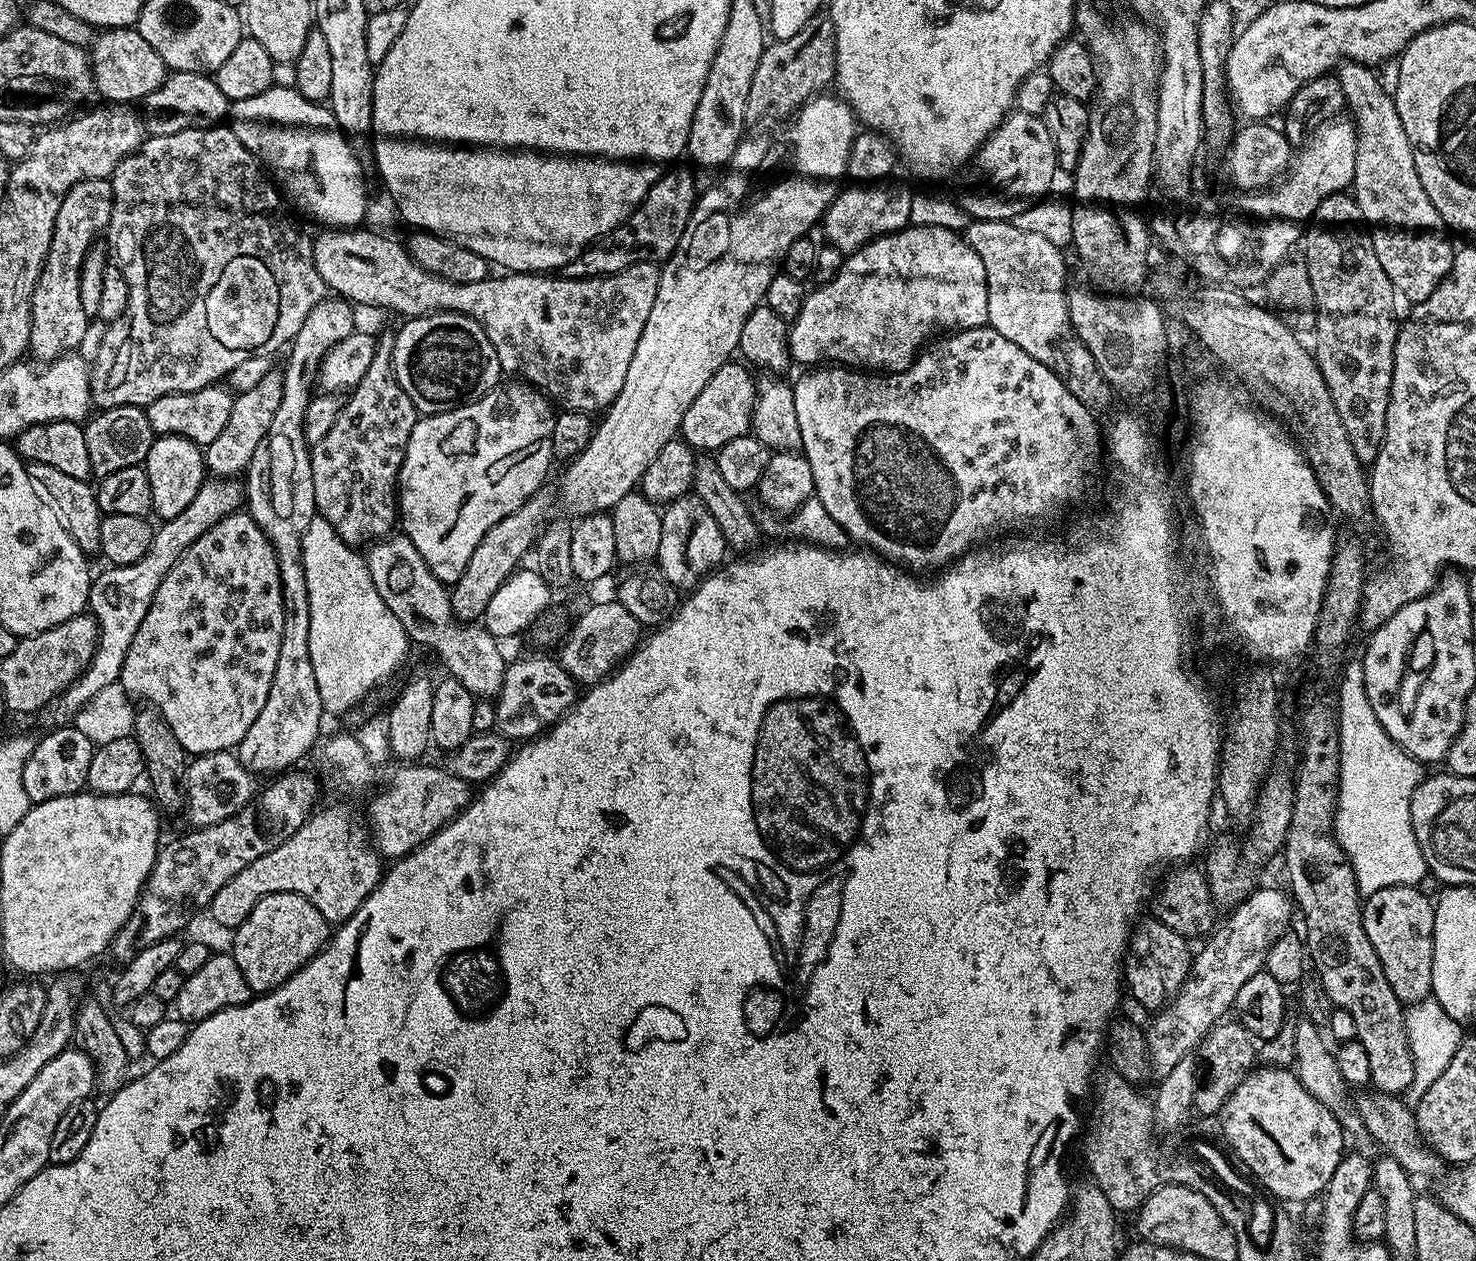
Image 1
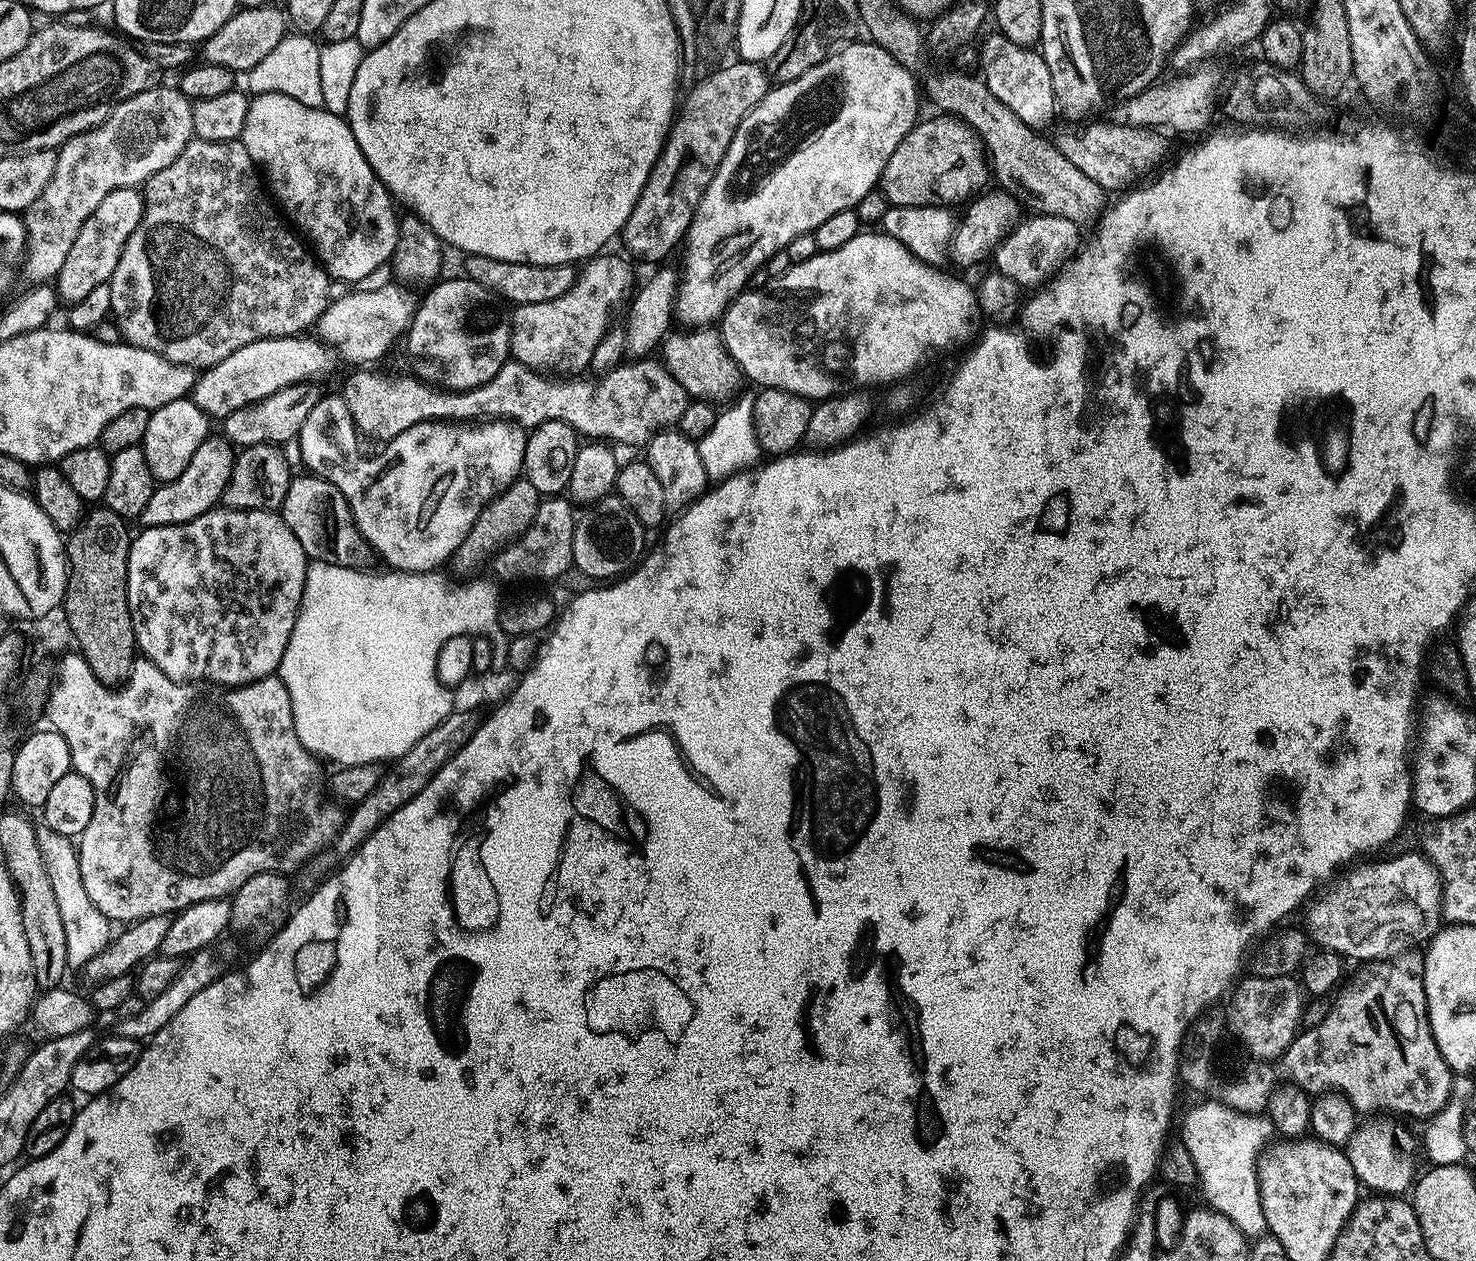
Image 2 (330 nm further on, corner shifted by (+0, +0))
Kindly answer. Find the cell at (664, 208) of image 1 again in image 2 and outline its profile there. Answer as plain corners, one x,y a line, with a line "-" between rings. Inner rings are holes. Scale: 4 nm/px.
750,60
735,63
710,73
704,81
701,79
694,83
691,91
683,97
682,107
675,117
664,150
652,168
630,218
624,223
622,241
640,260
667,261
664,259
676,243
687,237
696,208
710,186
742,118
750,114
750,110
754,110
754,106
762,102
768,93
770,76
763,63

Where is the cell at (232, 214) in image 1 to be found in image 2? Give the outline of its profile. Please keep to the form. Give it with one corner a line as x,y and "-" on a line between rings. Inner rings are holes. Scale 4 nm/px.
193,138
182,150
182,154
178,158
174,158
174,162
170,162
170,166
158,170
158,174
154,174
146,181
146,189
143,193
142,222
130,234
130,238
122,250
122,258
118,258
118,266
114,266
112,279
107,283
112,303
110,312
120,327
121,337
127,343
136,348
150,350
154,354
166,358
171,364
211,366
222,362
222,358
234,354
234,350
242,350
242,346
250,346
250,342
269,340
269,338
279,336
294,336
303,333
311,324
313,327
319,321
320,315
324,313
330,303
330,295
328,296
330,277
318,263
317,257
306,247
305,241
282,219
277,205
270,199
269,193
262,183
258,165
250,158
246,146
239,140

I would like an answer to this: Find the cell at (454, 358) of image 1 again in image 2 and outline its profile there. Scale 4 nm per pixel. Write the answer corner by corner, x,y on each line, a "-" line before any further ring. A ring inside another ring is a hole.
467,278
441,279
440,285
423,301
419,301
412,327
406,333
408,356
412,359
411,371
419,379
445,390
464,391
477,388
498,374
498,370
510,360
512,326
507,315
492,309
490,293
478,282

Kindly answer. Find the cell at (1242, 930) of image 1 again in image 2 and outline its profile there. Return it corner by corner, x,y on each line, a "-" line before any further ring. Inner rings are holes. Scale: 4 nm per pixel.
1404,852
1401,856
1392,856
1389,860
1380,860
1377,864
1366,862
1362,868
1350,873
1337,888
1332,888
1308,914
1306,931
1321,949
1336,952
1341,958
1376,962
1387,957
1388,943
1399,934
1404,940
1413,940
1421,946
1427,945
1442,927
1442,905
1444,889
1436,867
1427,856
1416,852

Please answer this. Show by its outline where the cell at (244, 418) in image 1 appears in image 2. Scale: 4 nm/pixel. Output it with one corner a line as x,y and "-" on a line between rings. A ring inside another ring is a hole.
209,438
194,450
194,458
178,474
178,478
161,483
150,494
150,502
141,510
138,517
139,523
144,528
154,526
170,526
171,524
181,524
190,522
198,518
204,512
210,512
223,497
224,487
230,474
232,473
232,462
234,459
233,447
222,438

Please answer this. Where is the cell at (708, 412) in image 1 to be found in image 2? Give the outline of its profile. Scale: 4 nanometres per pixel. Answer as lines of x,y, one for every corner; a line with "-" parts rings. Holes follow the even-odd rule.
636,358
628,362
632,364
621,362
609,367
593,388
588,380
561,378
515,362
501,366
485,384
464,391
445,390
412,374
387,376
384,372
356,370
344,384
344,404
357,430
379,442
392,440
410,426
429,422
503,421
531,430
542,422
561,420
584,438
644,446
655,432
679,425
690,399
687,390
654,361

